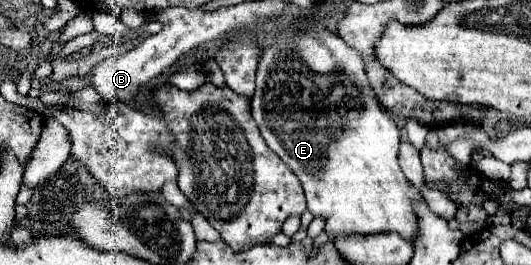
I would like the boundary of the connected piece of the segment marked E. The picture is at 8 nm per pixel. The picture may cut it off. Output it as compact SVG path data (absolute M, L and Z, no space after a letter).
M312 25L310 31L284 33L282 41L260 55L256 93L250 101L250 109L268 147L300 179L308 211L314 217L326 219L324 231L330 241L336 241L338 235L374 233L398 233L406 241L416 241L418 215L414 213L414 203L424 201L424 197L398 165L400 127L374 95L364 73L362 55L348 47L338 35L322 25Z

